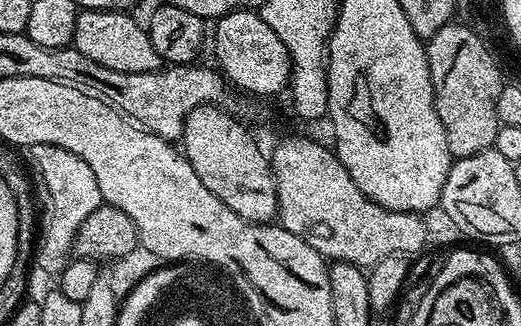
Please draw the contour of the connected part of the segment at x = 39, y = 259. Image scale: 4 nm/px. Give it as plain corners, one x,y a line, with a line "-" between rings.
36,146
31,152
32,160
40,171
40,180
52,199
48,204
48,217
45,220
43,217
34,245
34,264
44,272
59,274
70,259
82,222
86,222
86,218
90,218
90,214
94,214
94,210
101,206
98,182
94,178
94,170
90,170
82,158
70,154
70,150

